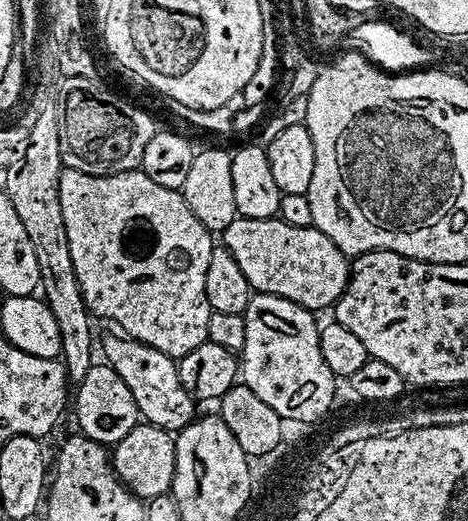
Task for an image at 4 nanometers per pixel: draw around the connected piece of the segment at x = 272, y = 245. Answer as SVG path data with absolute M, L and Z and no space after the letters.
M238 216L220 234L221 243L236 258L236 266L244 270L244 278L248 278L251 289L255 293L263 292L284 298L288 302L296 302L301 308L321 313L321 308L333 309L334 303L342 297L346 283L350 281L351 261L346 253L338 249L319 228L313 226L292 226L280 218L261 220L260 218L244 218Z

